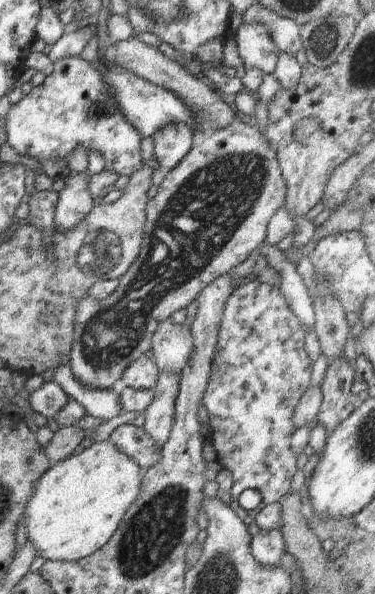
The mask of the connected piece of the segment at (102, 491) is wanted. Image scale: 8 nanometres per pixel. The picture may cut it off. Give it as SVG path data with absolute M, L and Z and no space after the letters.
M109 439L54 463L36 482L24 516L28 540L47 561L76 561L109 542L141 490L140 466Z

